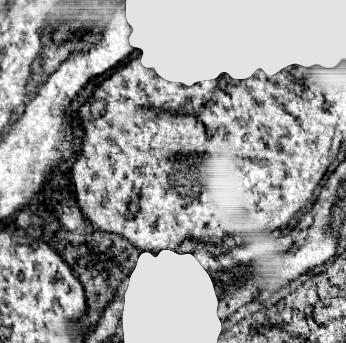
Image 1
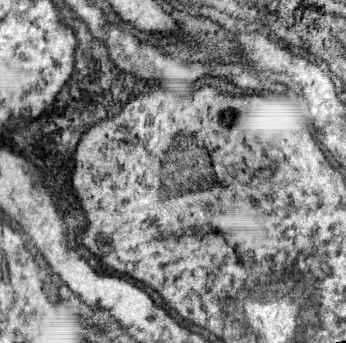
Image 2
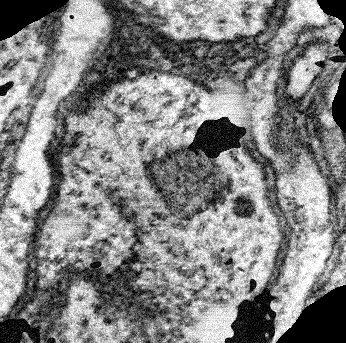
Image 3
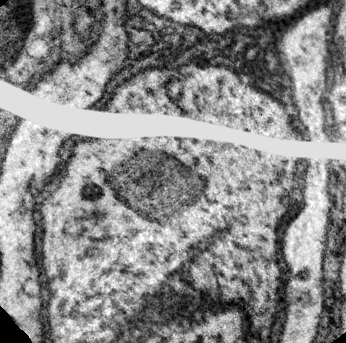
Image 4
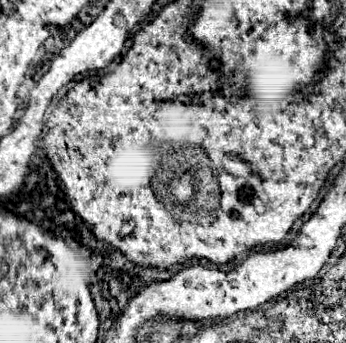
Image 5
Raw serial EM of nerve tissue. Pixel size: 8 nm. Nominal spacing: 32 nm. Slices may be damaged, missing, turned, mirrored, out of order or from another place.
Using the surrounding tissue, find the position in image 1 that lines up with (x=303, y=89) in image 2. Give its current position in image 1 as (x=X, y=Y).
(x=309, y=240)

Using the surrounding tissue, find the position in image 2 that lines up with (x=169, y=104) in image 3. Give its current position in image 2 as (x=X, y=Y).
(x=115, y=149)

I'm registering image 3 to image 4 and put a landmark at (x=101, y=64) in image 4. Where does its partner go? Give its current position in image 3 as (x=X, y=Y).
(x=266, y=107)

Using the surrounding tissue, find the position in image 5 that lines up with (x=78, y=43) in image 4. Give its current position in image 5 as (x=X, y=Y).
(x=171, y=320)

